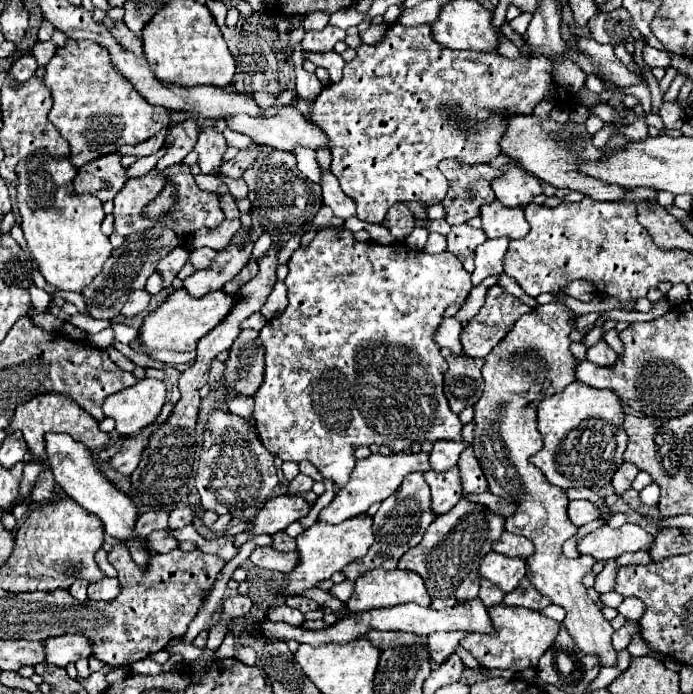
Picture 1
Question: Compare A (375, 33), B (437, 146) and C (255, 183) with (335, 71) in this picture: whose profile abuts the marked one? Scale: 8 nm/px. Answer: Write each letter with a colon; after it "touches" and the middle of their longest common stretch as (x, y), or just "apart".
A: apart
B: touches (341, 76)
C: apart

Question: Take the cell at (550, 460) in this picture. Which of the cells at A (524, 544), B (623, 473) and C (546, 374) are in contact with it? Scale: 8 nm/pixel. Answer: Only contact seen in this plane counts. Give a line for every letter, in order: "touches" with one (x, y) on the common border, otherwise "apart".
A: apart
B: touches (615, 471)
C: touches (542, 439)

